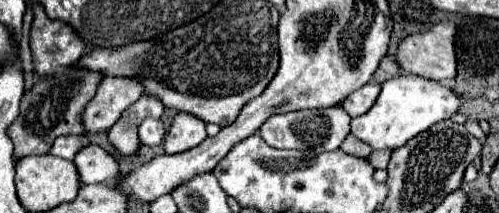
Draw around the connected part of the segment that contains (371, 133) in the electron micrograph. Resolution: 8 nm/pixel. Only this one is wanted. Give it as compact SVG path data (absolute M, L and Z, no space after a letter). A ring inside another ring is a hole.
M402 74L382 84L380 96L364 116L352 118L352 134L364 144L368 144L372 150L396 150L402 148L416 134L428 130L432 124L450 118L460 108L460 104L462 102L452 92L452 88L446 88L422 76Z

